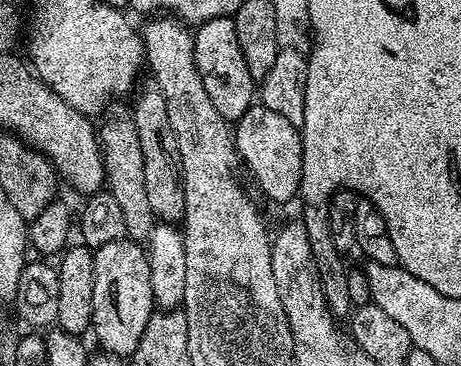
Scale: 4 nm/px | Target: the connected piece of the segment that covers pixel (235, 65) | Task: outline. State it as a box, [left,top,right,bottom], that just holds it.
[193,16,257,123]

